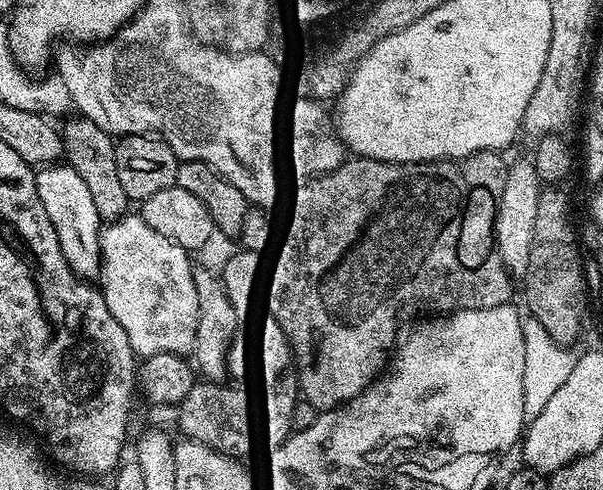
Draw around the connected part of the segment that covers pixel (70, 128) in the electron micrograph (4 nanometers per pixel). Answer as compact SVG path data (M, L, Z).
M71 115L61 125L63 135L63 157L66 164L73 167L85 181L85 187L89 190L89 196L93 199L93 207L97 209L97 215L107 223L116 221L128 212L129 202L117 180L117 165L115 163L115 141L112 134L107 133L97 123L93 123L88 117Z

